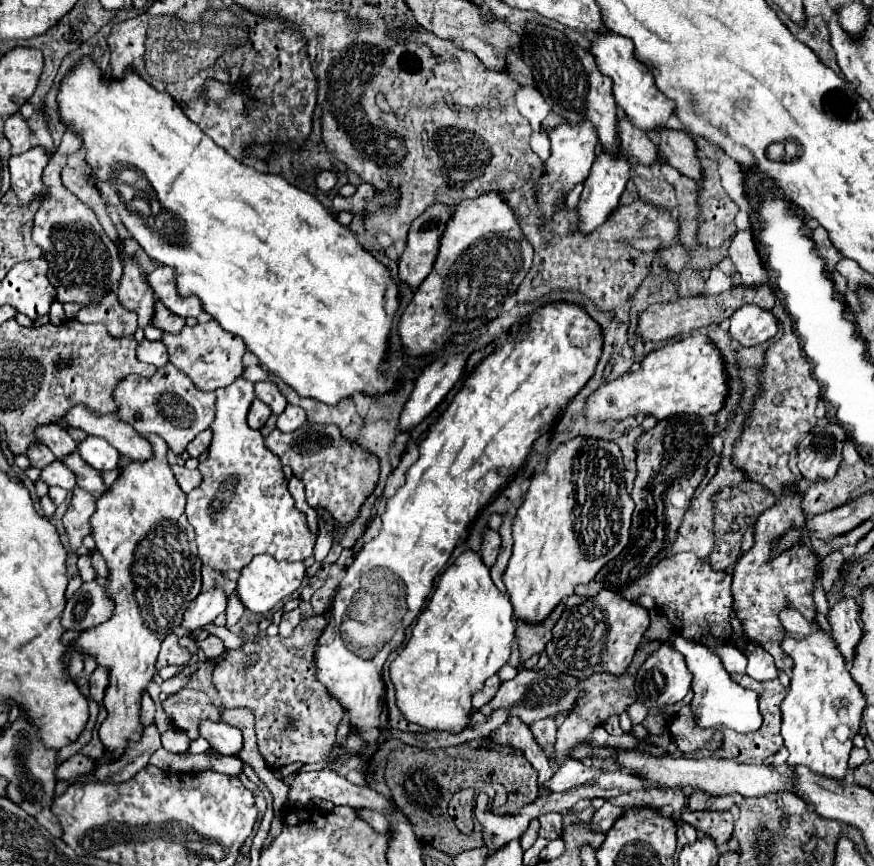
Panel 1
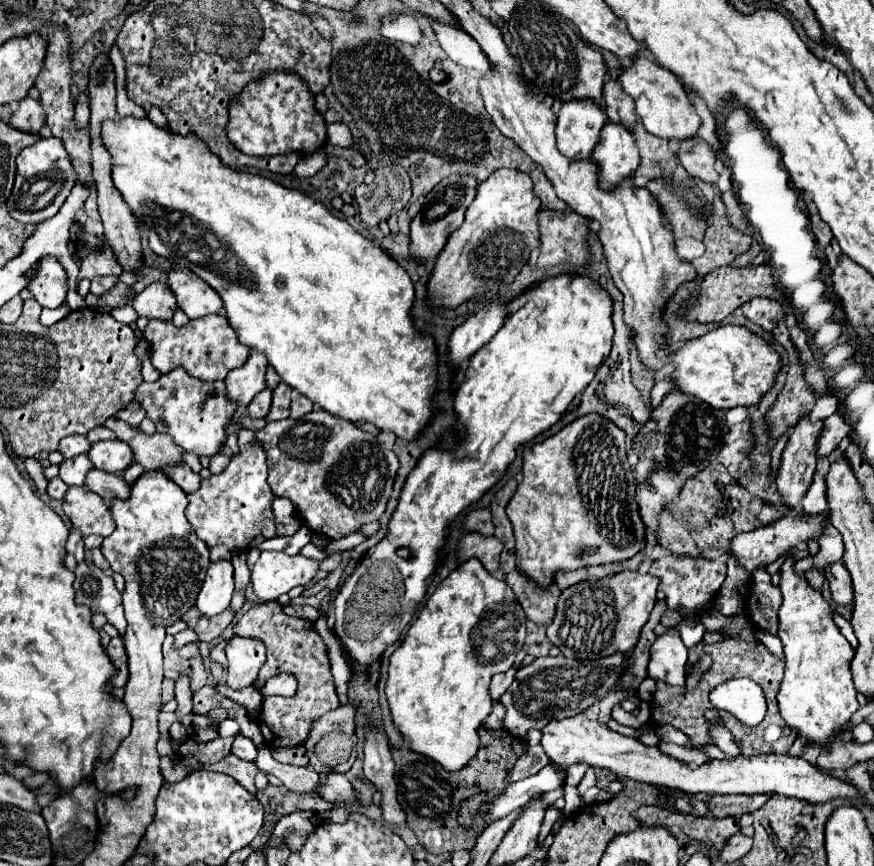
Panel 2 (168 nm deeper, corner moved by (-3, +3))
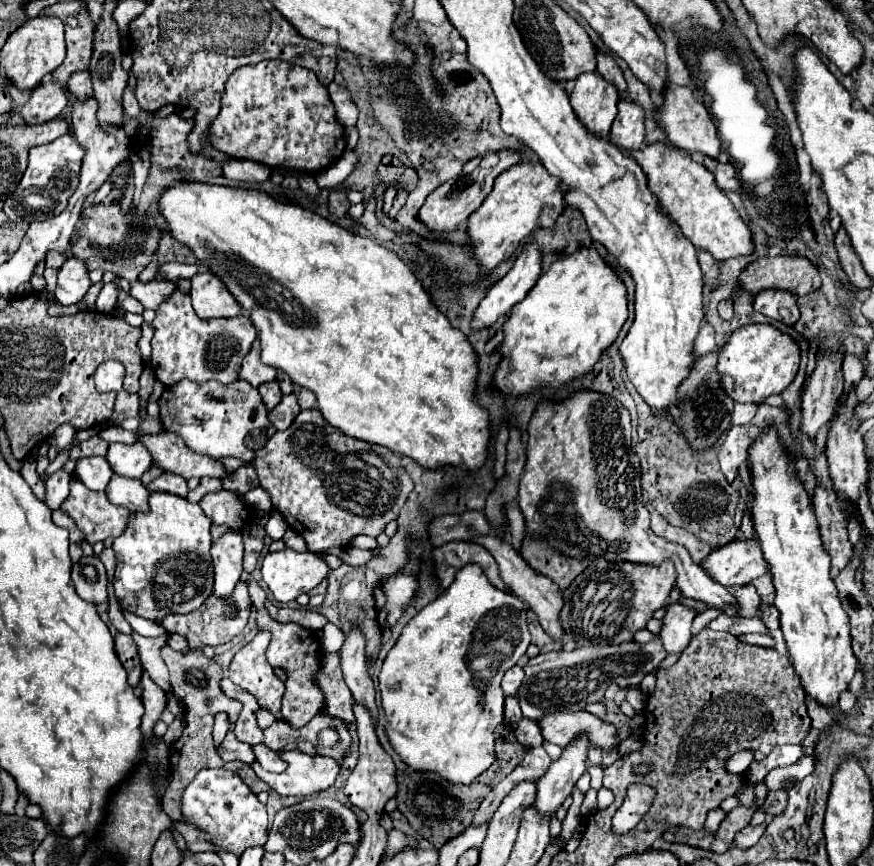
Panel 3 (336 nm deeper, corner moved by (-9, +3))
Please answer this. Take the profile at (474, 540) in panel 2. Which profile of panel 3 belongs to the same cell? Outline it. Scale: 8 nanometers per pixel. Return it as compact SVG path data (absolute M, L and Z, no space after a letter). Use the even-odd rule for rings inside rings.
M450 541L442 547L436 547L432 551L432 557L434 557L434 575L438 579L440 591L444 591L454 581L454 573L460 571L468 563L480 565L494 587L508 591L508 585L498 575L498 567L496 567L496 561L492 559L492 555L488 555L488 551L484 551L484 547L476 547L476 543Z

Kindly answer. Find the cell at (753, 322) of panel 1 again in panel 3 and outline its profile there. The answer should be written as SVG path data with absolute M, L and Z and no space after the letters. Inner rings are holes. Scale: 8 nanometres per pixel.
M784 289L760 291L754 299L754 309L784 325L794 325L800 319L798 295Z

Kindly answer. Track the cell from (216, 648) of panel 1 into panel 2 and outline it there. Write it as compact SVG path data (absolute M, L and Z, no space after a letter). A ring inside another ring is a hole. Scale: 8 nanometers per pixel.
M234 635L226 641L226 657L228 657L228 673L226 685L232 689L242 689L254 683L260 667L266 661L264 643L258 639L244 639Z

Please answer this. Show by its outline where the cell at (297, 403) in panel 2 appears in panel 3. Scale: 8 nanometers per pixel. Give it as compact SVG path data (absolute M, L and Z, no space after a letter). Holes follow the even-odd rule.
M298 387L296 389L296 397L298 397L298 403L300 403L302 409L312 409L316 405L316 395L312 391L308 391L308 389Z

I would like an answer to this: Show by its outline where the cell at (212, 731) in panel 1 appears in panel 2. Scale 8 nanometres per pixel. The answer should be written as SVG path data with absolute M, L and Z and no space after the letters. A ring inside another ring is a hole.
M238 733L238 735L234 737L234 743L232 743L232 753L238 755L240 759L254 761L254 755L256 755L258 751L256 751L256 745L254 745L248 737L244 737L242 733Z

